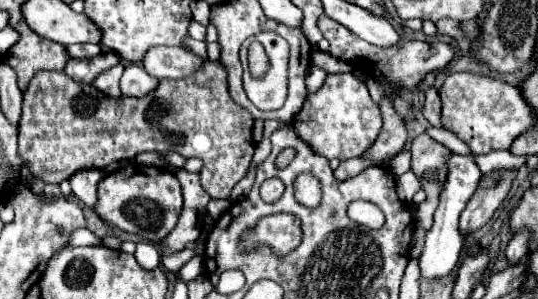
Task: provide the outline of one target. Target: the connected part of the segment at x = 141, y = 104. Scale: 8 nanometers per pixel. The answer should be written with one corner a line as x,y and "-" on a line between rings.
206,61
202,71
186,79
162,79
158,87
144,97
108,97
88,83
76,83
64,71
38,71
24,93
18,155
36,179
62,183
80,169
104,169
110,163
128,161
140,153
174,149
186,159
202,159
200,183
204,191
212,199
228,199
232,187
246,175
254,155
252,125
252,115
230,99
226,71
220,63

